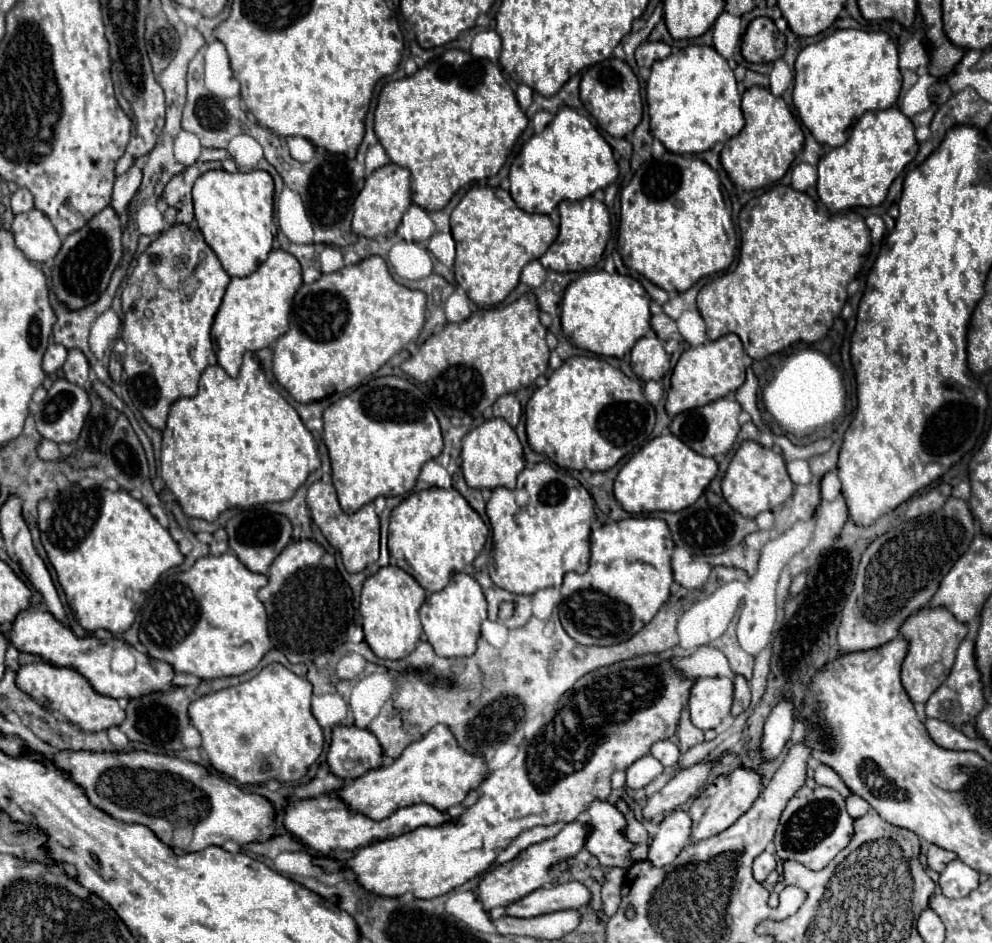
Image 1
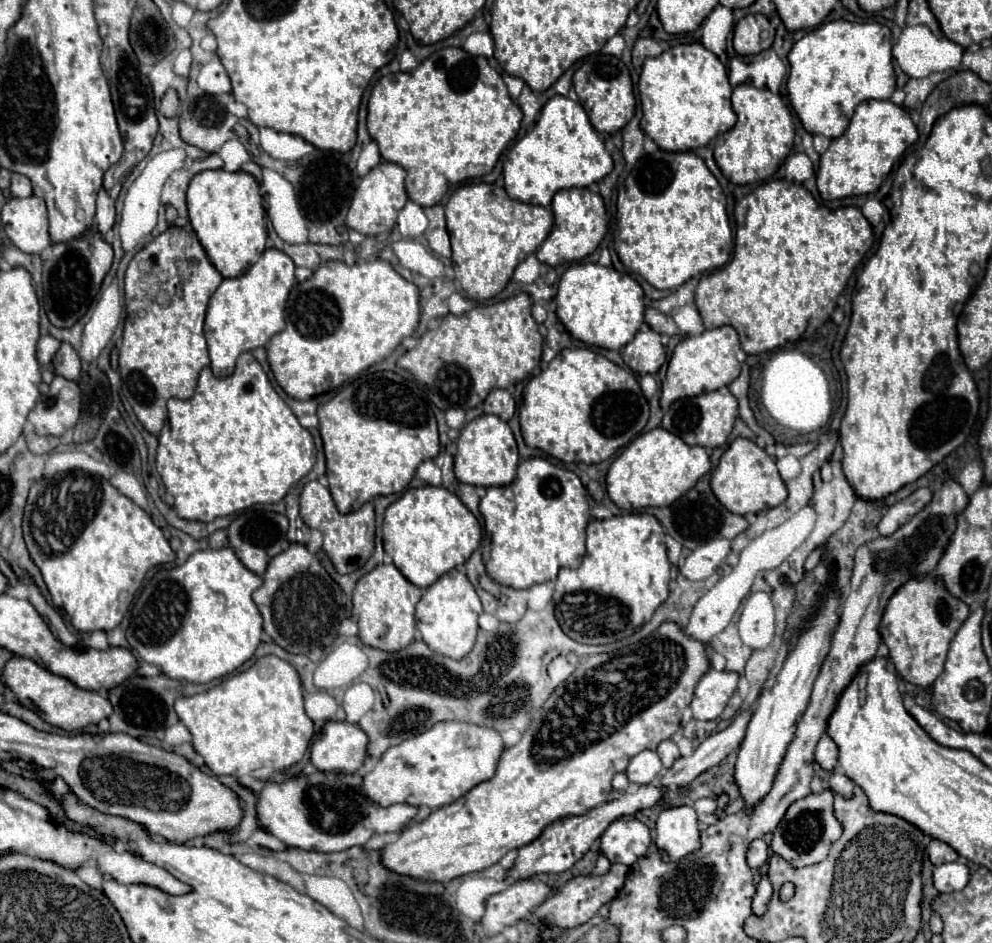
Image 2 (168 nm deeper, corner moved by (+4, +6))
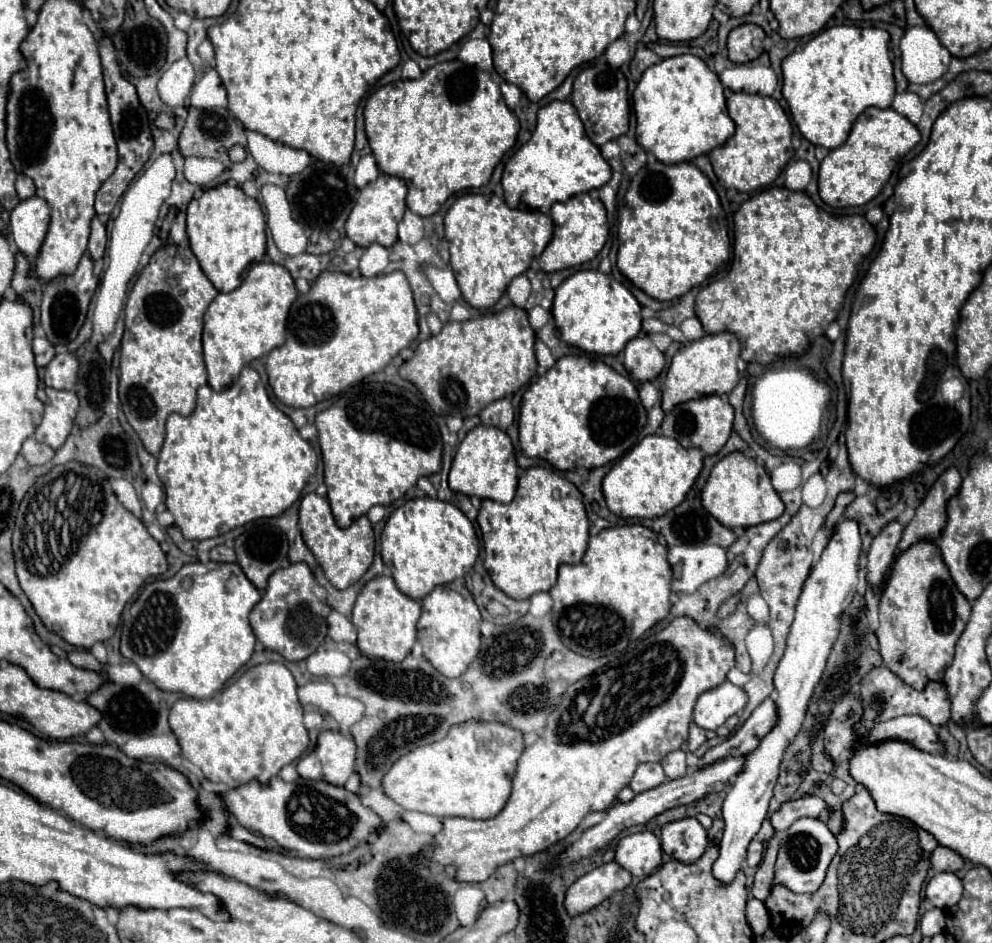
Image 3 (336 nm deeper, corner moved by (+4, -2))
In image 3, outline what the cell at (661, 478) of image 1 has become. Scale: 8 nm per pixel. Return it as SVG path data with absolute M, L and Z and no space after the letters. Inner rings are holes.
M663 434L645 436L631 452L619 458L603 478L603 496L607 508L621 518L659 518L685 500L685 494L693 486L701 468L701 450L687 450L679 442L673 442L673 438L665 438Z

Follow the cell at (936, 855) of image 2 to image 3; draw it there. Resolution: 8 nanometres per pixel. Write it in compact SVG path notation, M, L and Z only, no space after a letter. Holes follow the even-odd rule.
M937 846L931 854L931 866L935 872L957 872L963 868L963 858L945 846Z

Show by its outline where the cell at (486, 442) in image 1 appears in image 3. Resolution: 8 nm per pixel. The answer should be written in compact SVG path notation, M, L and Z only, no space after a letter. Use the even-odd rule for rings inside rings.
M475 426L469 430L453 458L449 488L465 496L477 496L481 500L489 498L495 502L511 502L517 490L517 462L511 438L495 426Z

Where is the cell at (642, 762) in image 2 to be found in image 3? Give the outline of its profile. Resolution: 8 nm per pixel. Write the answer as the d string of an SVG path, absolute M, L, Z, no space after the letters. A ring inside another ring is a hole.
M641 764L637 770L635 770L635 776L631 780L631 790L635 794L641 794L645 790L651 790L659 784L663 784L667 780L661 764Z

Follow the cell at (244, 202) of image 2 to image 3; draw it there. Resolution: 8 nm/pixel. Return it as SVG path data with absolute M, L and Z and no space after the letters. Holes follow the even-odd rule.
M221 184L193 198L187 208L189 246L199 260L201 270L219 292L235 290L243 272L263 260L265 254L265 216L255 198L249 198L239 186Z

